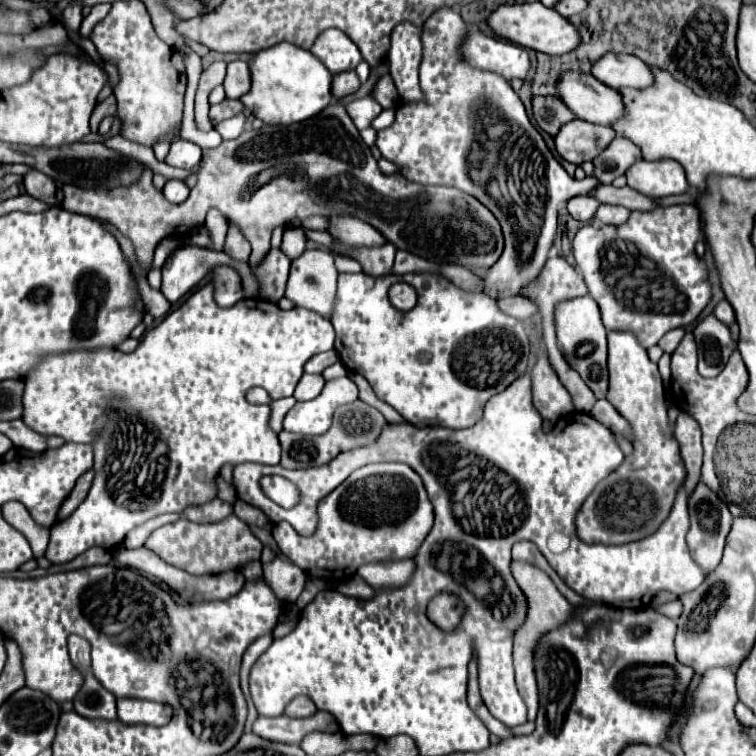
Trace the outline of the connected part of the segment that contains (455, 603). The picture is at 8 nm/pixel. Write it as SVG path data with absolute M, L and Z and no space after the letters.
M437 594L427 606L427 618L441 630L451 632L459 626L465 614L465 604L453 594Z

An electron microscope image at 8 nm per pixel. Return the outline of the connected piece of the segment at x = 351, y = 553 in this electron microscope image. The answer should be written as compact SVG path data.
M369 464L355 470L343 484L339 484L319 504L319 526L313 536L303 538L287 522L279 522L273 528L273 538L279 550L311 578L323 578L329 582L343 580L357 572L359 566L381 560L413 558L425 536L433 526L433 506L427 498L421 478L407 464Z

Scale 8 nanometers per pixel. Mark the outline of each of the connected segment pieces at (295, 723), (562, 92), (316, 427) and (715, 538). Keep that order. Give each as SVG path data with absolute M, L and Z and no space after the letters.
M315 712L311 718L287 718L287 716L277 716L277 718L267 718L259 716L253 724L253 732L265 740L277 740L281 744L301 744L303 736L313 732L311 726L317 724L315 720L321 720L325 726L327 712Z
M567 72L557 80L559 98L565 100L569 110L587 122L611 126L617 118L623 116L623 102L617 90L601 84L591 74Z
M347 376L327 380L323 392L317 398L297 404L287 414L283 428L297 434L321 434L329 430L335 408L355 400L357 386Z
M699 482L695 492L689 496L689 514L691 514L691 530L687 534L687 544L689 544L693 560L697 560L705 576L709 576L709 572L713 572L713 568L717 568L717 564L721 562L725 538L729 534L733 516L727 504L713 490L709 490L703 482Z

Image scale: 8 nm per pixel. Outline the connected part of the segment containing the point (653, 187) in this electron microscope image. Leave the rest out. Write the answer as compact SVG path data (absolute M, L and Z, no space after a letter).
M639 160L637 164L629 166L629 172L625 172L625 176L629 188L645 192L645 196L653 198L683 194L689 188L683 166L673 160Z

